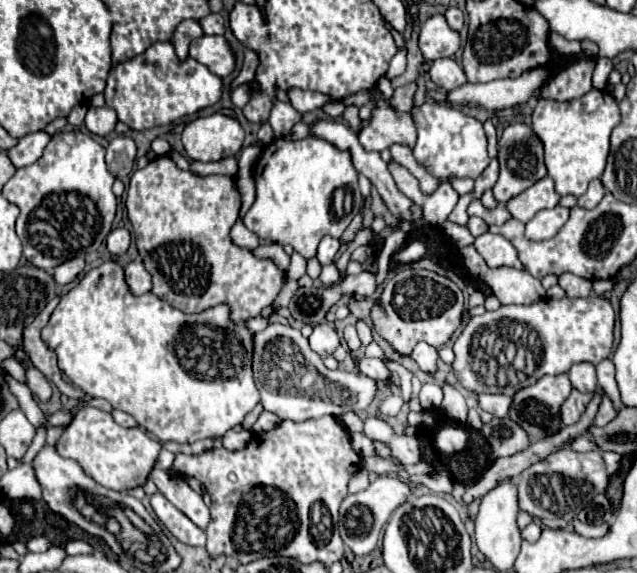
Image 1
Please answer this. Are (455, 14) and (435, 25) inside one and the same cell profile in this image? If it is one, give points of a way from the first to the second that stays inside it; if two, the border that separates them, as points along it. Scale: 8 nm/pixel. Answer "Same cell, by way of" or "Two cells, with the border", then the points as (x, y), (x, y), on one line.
Two cells, with the border (444, 14), (445, 19), (449, 24), (449, 27), (453, 29), (453, 31), (459, 32)

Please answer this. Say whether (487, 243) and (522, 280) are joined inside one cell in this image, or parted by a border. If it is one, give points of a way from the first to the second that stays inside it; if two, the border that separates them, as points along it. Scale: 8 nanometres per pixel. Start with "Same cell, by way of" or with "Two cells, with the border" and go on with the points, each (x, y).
Two cells, with the border (473, 244), (485, 260), (485, 263), (493, 269), (512, 267), (512, 269), (522, 271), (524, 268)

